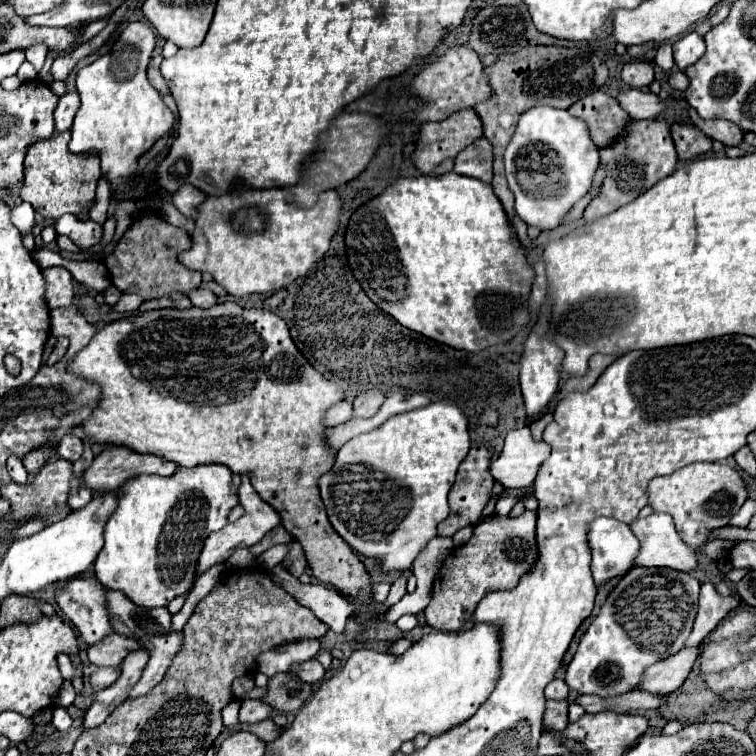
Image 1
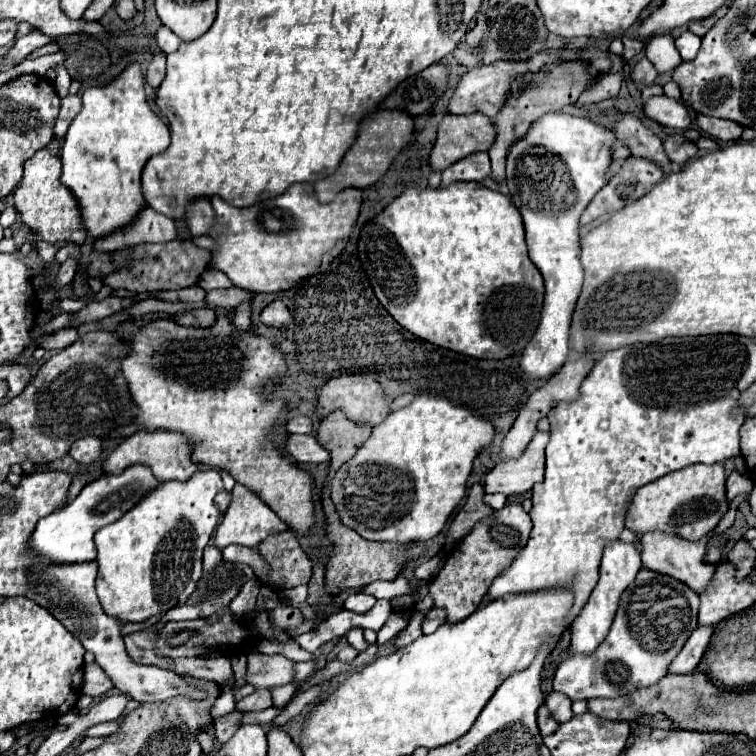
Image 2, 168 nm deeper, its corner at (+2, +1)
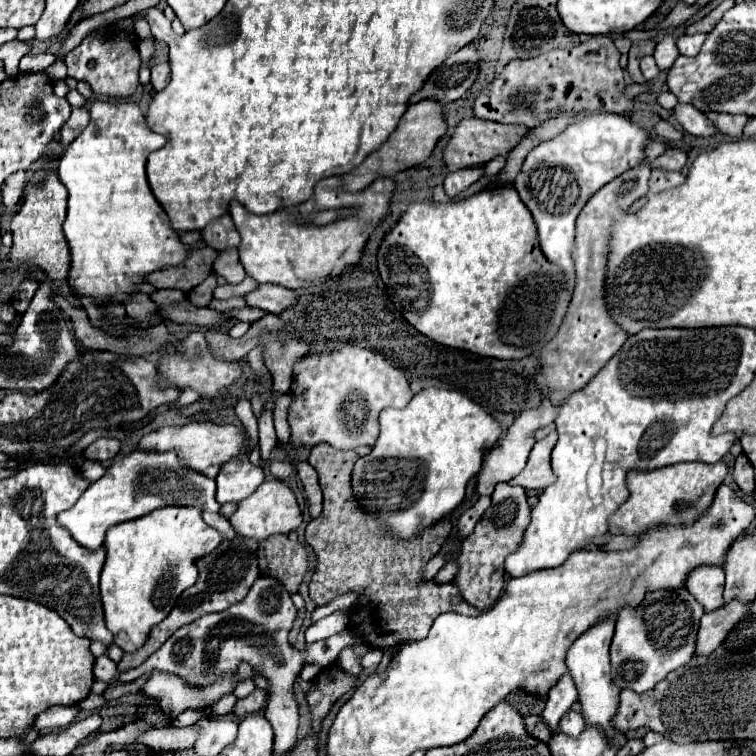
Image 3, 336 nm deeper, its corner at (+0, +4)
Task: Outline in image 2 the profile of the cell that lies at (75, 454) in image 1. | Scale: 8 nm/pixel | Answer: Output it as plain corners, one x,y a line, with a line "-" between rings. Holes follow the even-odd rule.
81,437
77,441
71,443
69,447
69,455
77,461
77,463
93,463
95,459
99,459
101,455
101,439
97,437

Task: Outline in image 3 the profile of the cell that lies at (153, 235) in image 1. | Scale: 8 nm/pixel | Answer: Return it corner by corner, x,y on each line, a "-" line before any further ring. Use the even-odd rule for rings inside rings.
209,246
203,250
191,250
189,260
183,262
179,268
169,266
165,270
157,270
147,276
147,282
151,282
155,288
177,288
189,292
213,272
213,262
217,256
219,252

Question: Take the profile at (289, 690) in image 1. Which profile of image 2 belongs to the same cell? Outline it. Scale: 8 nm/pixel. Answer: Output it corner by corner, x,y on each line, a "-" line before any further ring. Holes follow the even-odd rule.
257,689
253,695
243,697
241,701
237,701
237,709
241,711
263,711
273,707
273,697
271,697
271,689

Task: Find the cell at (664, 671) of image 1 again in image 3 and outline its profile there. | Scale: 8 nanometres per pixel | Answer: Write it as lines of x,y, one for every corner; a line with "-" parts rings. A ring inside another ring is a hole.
731,600
723,608
703,614
695,654
697,656
711,654
727,638
727,634
745,618
745,614
749,612
749,606
751,606
749,602

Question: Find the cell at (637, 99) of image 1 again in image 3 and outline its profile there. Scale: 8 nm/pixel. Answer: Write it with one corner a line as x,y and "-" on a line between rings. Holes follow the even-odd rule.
677,104
673,112
675,112
675,118
679,120
679,124
693,136
709,138
717,132
717,128
711,124
711,120
707,120
707,116
691,104

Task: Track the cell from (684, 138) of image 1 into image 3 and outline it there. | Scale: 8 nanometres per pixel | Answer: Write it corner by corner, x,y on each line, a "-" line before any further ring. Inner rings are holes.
671,148
665,154
661,154
659,158
655,158
649,168
659,168
659,170
683,170
687,162
687,154
679,148

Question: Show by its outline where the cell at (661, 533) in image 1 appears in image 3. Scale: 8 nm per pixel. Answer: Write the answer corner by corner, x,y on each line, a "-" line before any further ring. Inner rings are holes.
699,566
687,578
687,590
703,604
705,612
713,612
725,604
723,600
725,572
717,566

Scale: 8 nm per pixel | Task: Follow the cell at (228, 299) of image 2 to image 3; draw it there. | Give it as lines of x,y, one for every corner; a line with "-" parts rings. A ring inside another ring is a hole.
261,284
255,292
247,294
247,304
251,308
263,308
271,314
281,314
287,308
295,306
295,290
287,290
283,286
275,286
275,284

